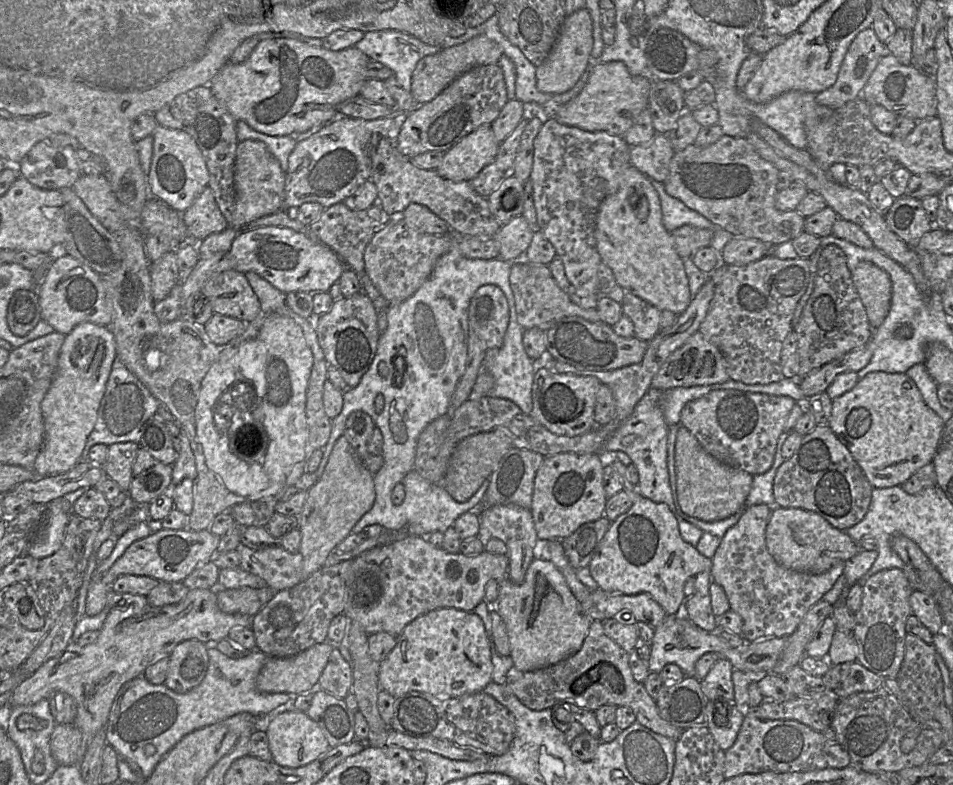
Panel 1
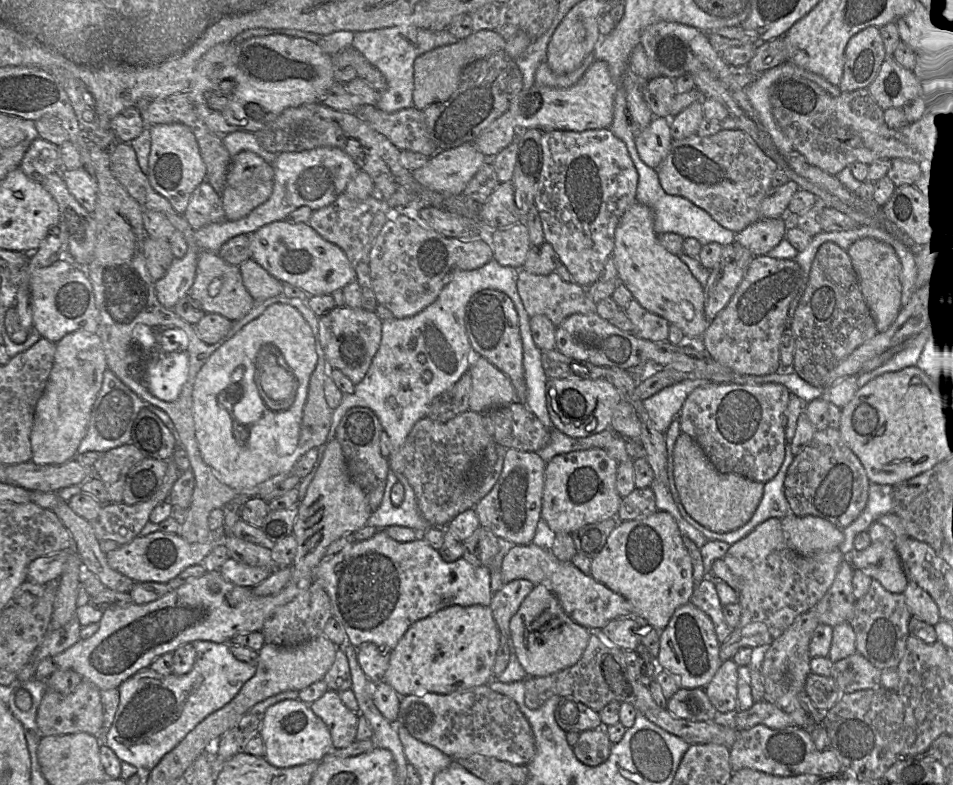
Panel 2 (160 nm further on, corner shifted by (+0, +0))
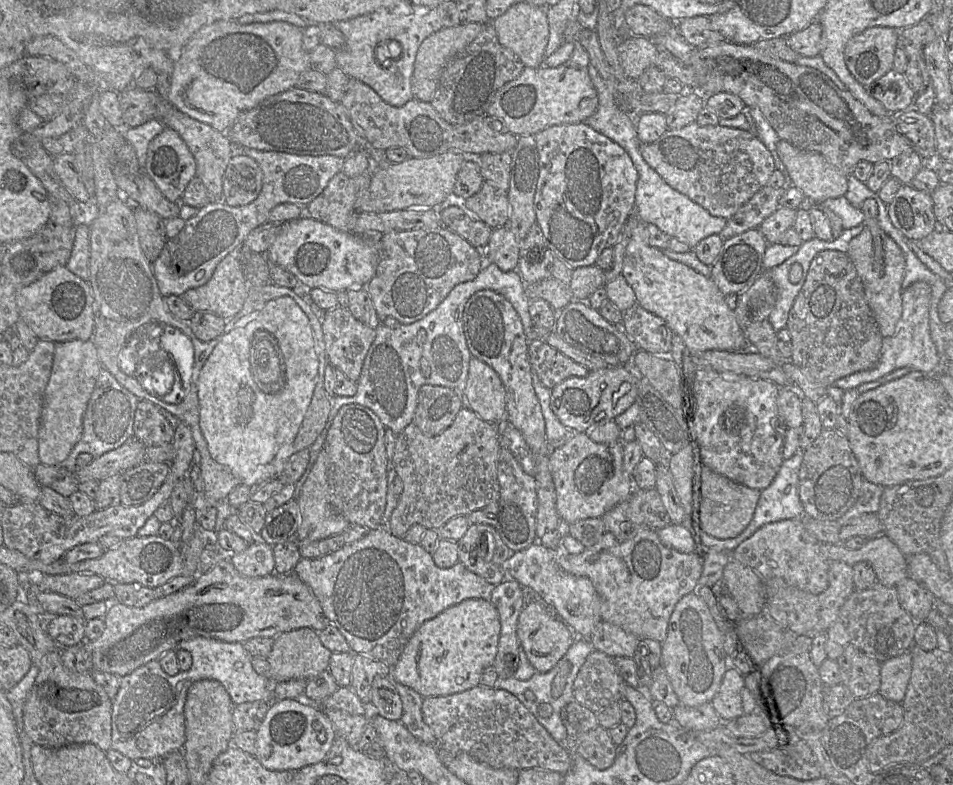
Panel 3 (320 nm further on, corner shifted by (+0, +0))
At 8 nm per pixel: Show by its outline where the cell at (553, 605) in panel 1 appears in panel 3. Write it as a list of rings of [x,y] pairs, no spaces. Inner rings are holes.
[[[527,602],[522,609],[518,618],[517,636],[527,659],[539,673],[551,670],[577,638],[564,621],[537,602]]]

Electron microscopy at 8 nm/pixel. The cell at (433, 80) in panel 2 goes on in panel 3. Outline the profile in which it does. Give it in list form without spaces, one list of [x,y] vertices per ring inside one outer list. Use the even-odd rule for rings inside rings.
[[[461,23],[455,27],[443,27],[422,42],[416,54],[414,72],[411,79],[411,91],[414,99],[431,103],[447,63],[474,41],[483,30],[483,26],[484,24],[481,23]]]

